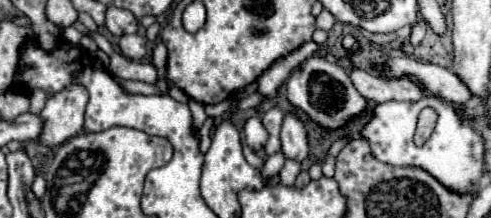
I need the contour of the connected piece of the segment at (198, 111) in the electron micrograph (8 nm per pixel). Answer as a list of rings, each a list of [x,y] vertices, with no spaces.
[[[190,99],[190,111],[192,111],[192,117],[194,117],[194,127],[202,127],[202,123],[206,121],[206,111],[204,111],[204,105]]]

